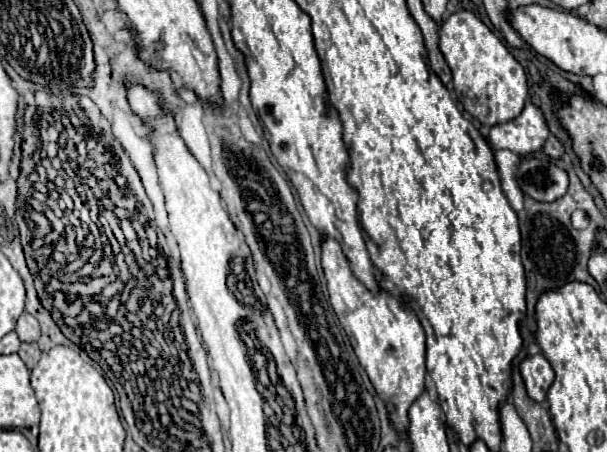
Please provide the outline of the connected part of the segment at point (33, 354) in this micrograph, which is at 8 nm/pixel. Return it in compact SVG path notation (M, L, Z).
M21 343L21 349L19 349L19 357L23 359L23 363L27 365L27 369L31 371L37 363L39 363L39 357L41 357L41 351L37 347L37 343Z

